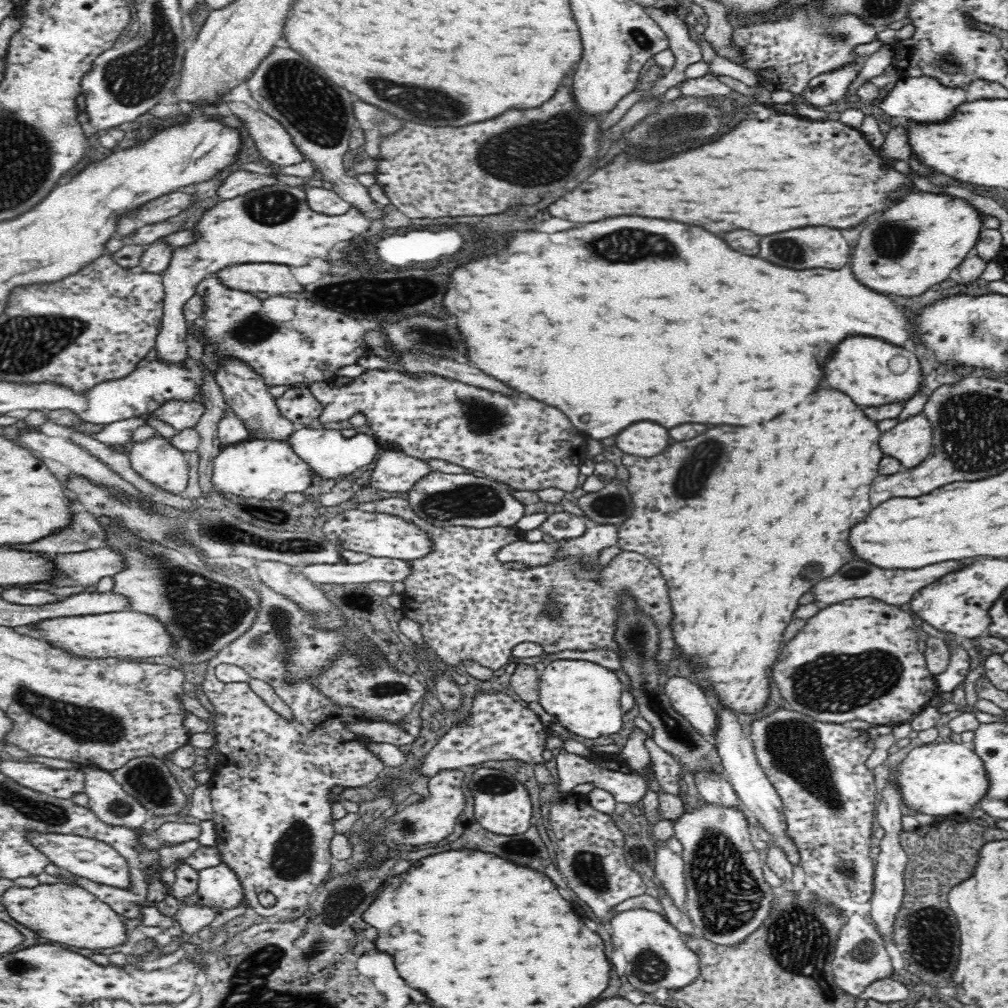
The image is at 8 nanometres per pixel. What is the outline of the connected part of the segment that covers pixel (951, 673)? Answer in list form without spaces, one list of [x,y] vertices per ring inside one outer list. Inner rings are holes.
[[[958,640],[946,641],[949,651],[948,668],[940,674],[934,675],[934,683],[940,693],[952,692],[958,685],[964,682],[970,670],[972,658],[968,651],[958,644]]]

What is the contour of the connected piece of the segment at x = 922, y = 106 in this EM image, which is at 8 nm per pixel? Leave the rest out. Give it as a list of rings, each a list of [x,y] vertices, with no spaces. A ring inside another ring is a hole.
[[[906,76],[896,80],[894,87],[875,106],[890,116],[902,116],[906,120],[940,122],[950,118],[956,112],[956,106],[962,102],[966,102],[966,91],[963,88],[944,86],[932,76]]]

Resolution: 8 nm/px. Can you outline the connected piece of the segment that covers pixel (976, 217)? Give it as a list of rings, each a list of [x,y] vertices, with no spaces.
[[[906,194],[880,214],[872,214],[860,230],[852,254],[852,272],[868,288],[896,296],[918,296],[949,278],[978,242],[989,215],[964,198],[946,194]]]

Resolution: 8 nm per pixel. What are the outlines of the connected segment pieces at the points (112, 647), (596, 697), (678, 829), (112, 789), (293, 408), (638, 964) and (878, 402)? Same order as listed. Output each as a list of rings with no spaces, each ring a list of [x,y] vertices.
[[[126,610],[104,614],[82,614],[82,616],[58,616],[46,618],[36,624],[28,625],[32,638],[42,639],[46,643],[78,657],[115,658],[138,660],[150,656],[166,656],[172,650],[172,637],[166,627],[144,613]]]
[[[548,660],[539,676],[539,703],[544,710],[556,717],[568,730],[584,738],[613,737],[622,728],[622,691],[614,671],[588,660]]]
[[[701,802],[672,821],[674,838],[682,843],[686,886],[684,910],[704,938],[724,945],[736,944],[752,934],[768,916],[772,887],[764,881],[758,850],[750,840],[749,813],[740,806]]]
[[[85,768],[85,793],[88,808],[107,826],[141,828],[150,818],[150,812],[138,799],[126,793],[109,772]]]
[[[294,387],[286,390],[279,397],[274,398],[274,403],[283,418],[293,424],[317,423],[323,412],[320,401],[312,394],[309,387]]]
[[[632,908],[614,914],[608,920],[610,938],[618,952],[624,954],[627,966],[626,976],[634,988],[644,992],[654,992],[660,988],[684,988],[688,986],[700,972],[700,957],[684,942],[681,932],[661,913],[646,908]]]
[[[844,338],[836,346],[836,354],[824,364],[826,382],[846,392],[860,406],[883,406],[888,402],[906,402],[923,386],[927,370],[916,358],[916,353],[908,352],[900,346],[892,346],[880,338]]]

